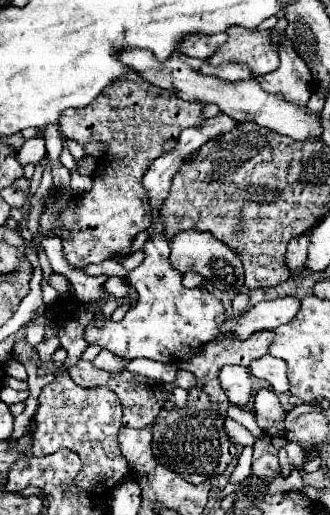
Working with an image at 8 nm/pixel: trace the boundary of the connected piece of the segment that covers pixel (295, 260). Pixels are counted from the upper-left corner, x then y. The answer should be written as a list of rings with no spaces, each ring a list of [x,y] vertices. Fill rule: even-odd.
[[[305,233],[291,239],[287,245],[285,262],[291,272],[299,273],[308,255],[310,233]]]

